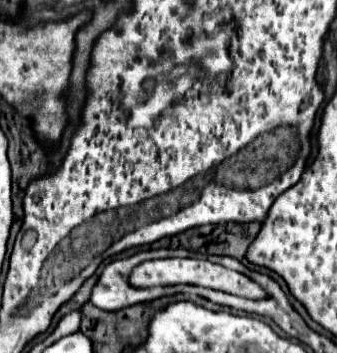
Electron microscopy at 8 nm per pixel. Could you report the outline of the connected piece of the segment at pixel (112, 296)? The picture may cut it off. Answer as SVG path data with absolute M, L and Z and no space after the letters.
M139 251L127 259L115 259L107 263L91 291L89 301L95 307L103 307L107 311L119 311L135 303L151 301L151 293L143 293L142 288L131 287L127 281L131 269L147 259L155 259L155 253Z

